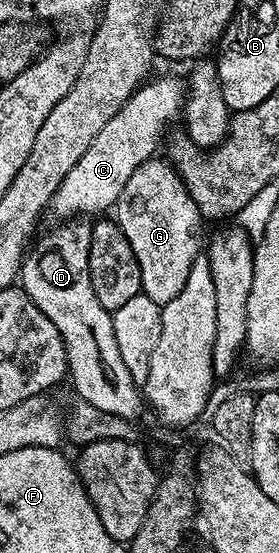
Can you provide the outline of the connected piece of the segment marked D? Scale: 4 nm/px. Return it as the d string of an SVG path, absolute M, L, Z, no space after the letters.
M85 231L68 234L46 251L38 262L23 265L20 284L60 332L65 344L67 373L82 398L80 400L102 414L120 416L134 424L146 412L145 397L120 355L113 313L100 304L92 287L89 255L89 235Z

